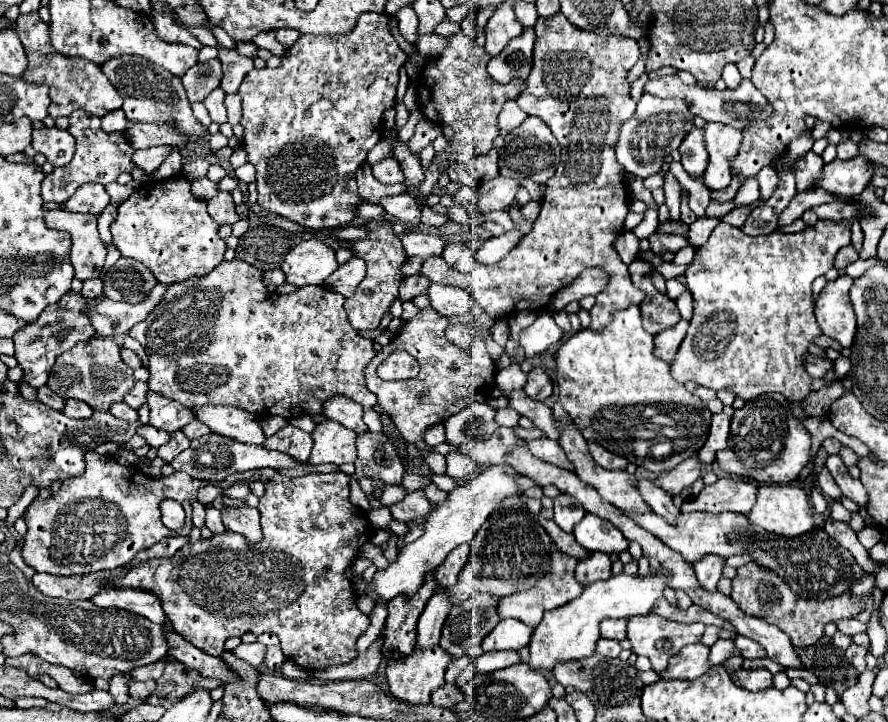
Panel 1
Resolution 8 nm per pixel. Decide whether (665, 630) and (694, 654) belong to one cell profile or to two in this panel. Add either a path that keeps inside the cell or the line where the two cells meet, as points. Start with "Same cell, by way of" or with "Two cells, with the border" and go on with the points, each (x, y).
Two cells, with the border (660, 674), (665, 673), (667, 671), (669, 660), (676, 653), (679, 653), (686, 645), (691, 645), (700, 642)

